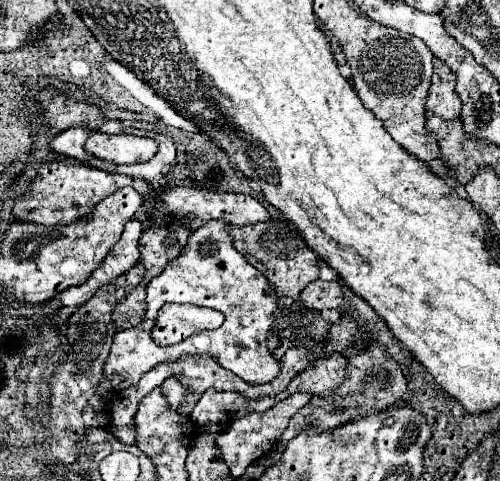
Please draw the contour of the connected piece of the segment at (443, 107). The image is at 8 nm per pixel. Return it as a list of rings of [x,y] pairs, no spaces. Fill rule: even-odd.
[[[434,59],[432,85],[430,85],[428,97],[426,97],[426,111],[434,113],[446,121],[458,119],[462,103],[454,91],[454,85],[456,85],[454,73],[440,59]]]

